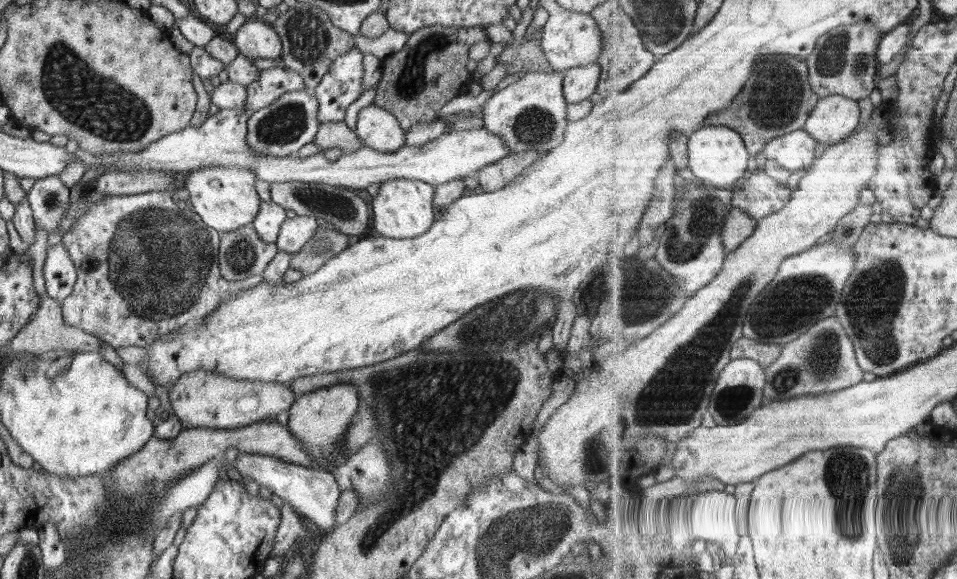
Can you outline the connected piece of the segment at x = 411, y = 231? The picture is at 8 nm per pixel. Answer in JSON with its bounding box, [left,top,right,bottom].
[372,178,437,239]

